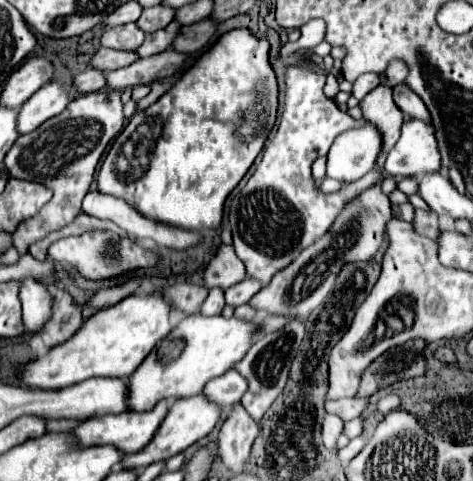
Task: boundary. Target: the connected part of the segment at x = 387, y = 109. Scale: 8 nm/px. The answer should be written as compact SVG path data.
M378 85L376 89L372 89L372 91L360 101L360 109L362 109L364 119L372 121L372 123L382 131L384 147L382 147L382 153L380 153L378 163L376 163L376 167L382 171L386 153L390 151L390 147L392 147L392 145L398 141L398 137L400 137L402 111L400 111L398 105L394 105L394 101L392 101L392 87L386 87L386 85Z

